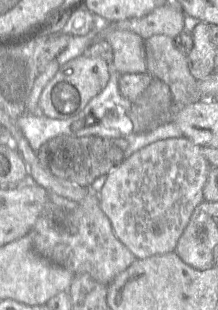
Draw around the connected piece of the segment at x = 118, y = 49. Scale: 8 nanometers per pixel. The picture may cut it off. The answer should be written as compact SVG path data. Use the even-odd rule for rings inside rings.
M116 30L106 34L113 49L112 68L120 74L147 72L145 39L127 30Z

